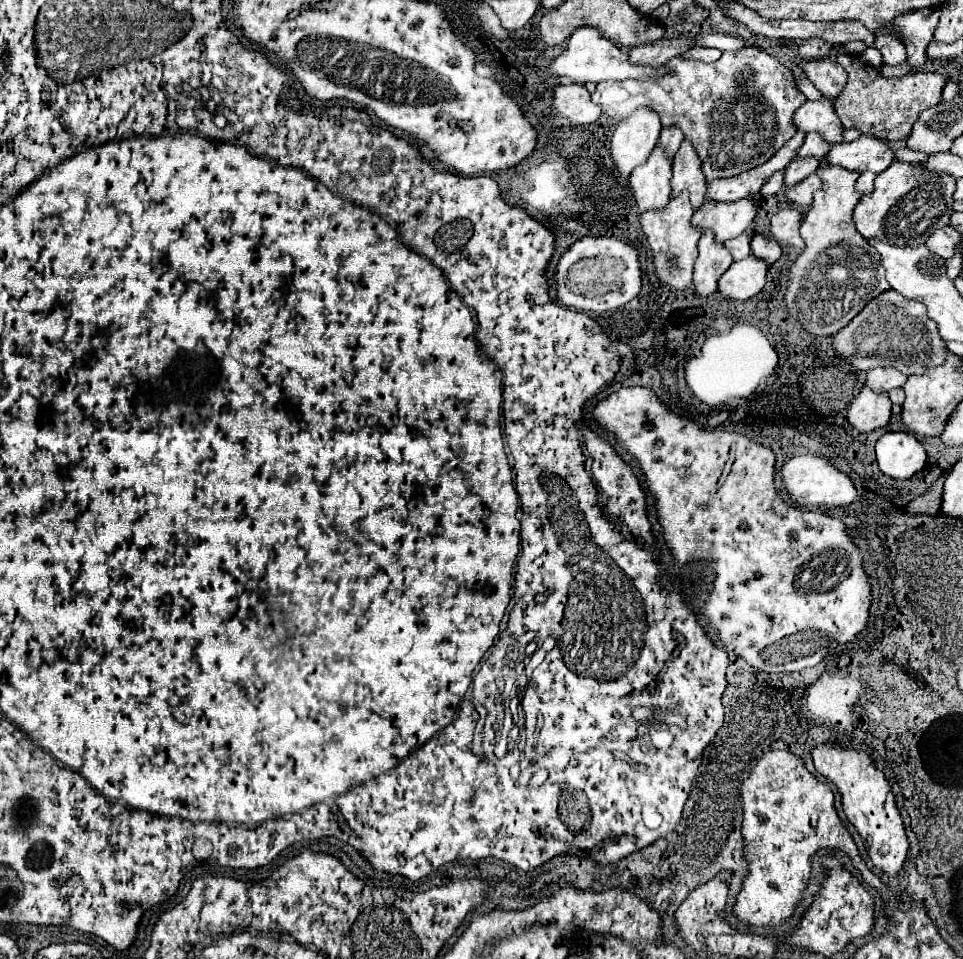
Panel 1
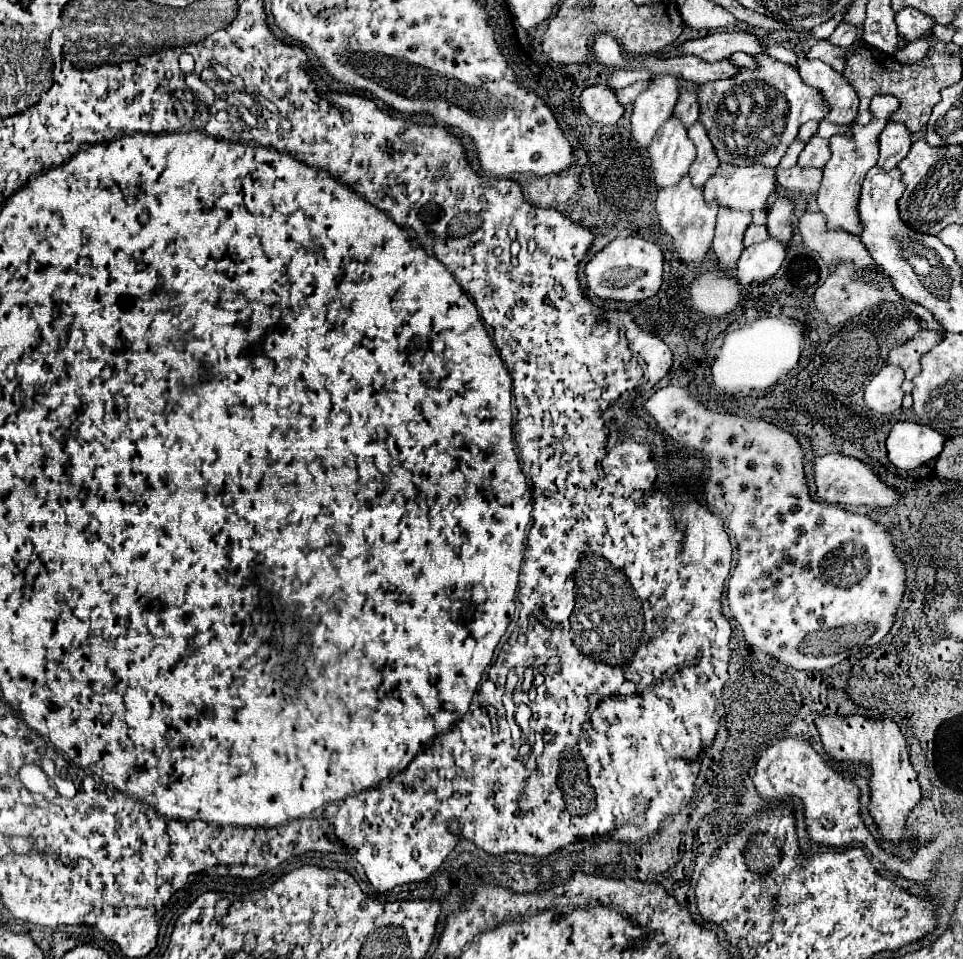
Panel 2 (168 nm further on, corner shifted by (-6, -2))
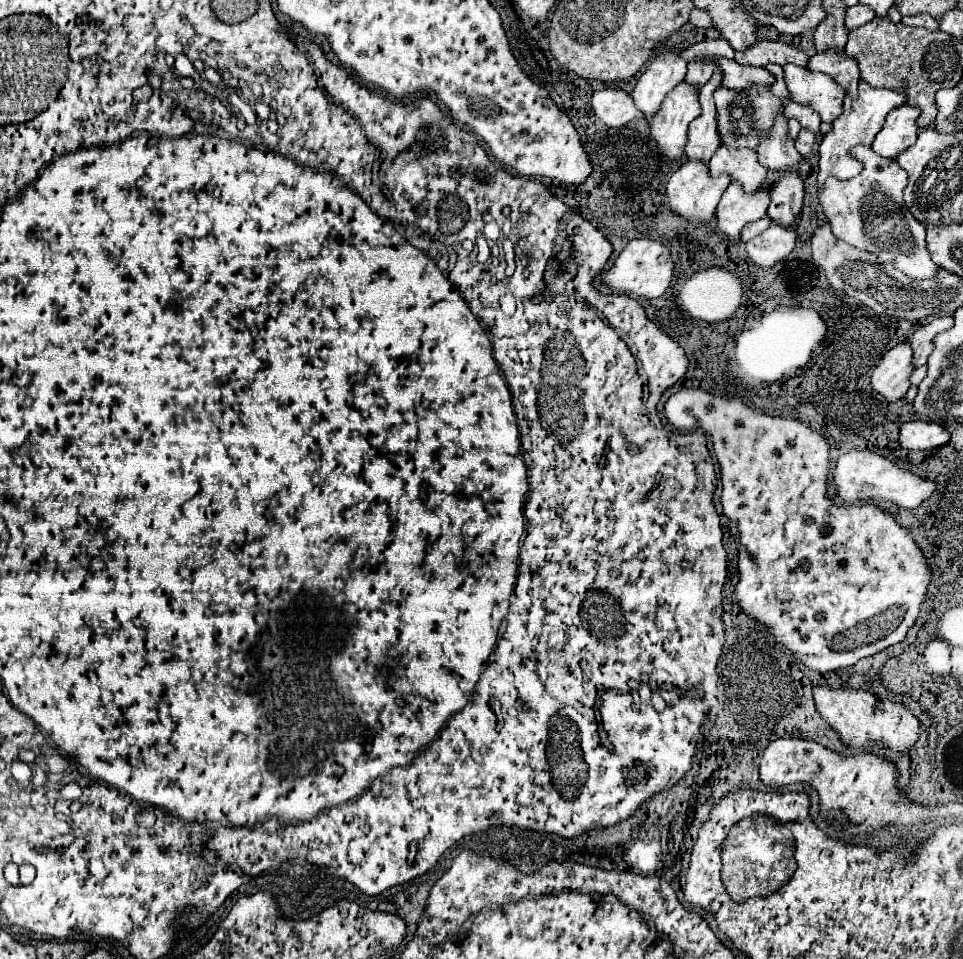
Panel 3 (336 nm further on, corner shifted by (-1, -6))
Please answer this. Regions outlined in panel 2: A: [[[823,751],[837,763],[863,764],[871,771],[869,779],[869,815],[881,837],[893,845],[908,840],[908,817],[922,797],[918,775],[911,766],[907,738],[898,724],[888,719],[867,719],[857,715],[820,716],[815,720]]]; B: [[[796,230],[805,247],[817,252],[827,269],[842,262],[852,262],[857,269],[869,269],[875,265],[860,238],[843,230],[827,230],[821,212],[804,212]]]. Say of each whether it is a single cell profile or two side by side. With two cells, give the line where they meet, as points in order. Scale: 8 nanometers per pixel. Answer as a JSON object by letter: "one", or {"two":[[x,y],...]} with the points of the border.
{"A":"one","B":"one"}

